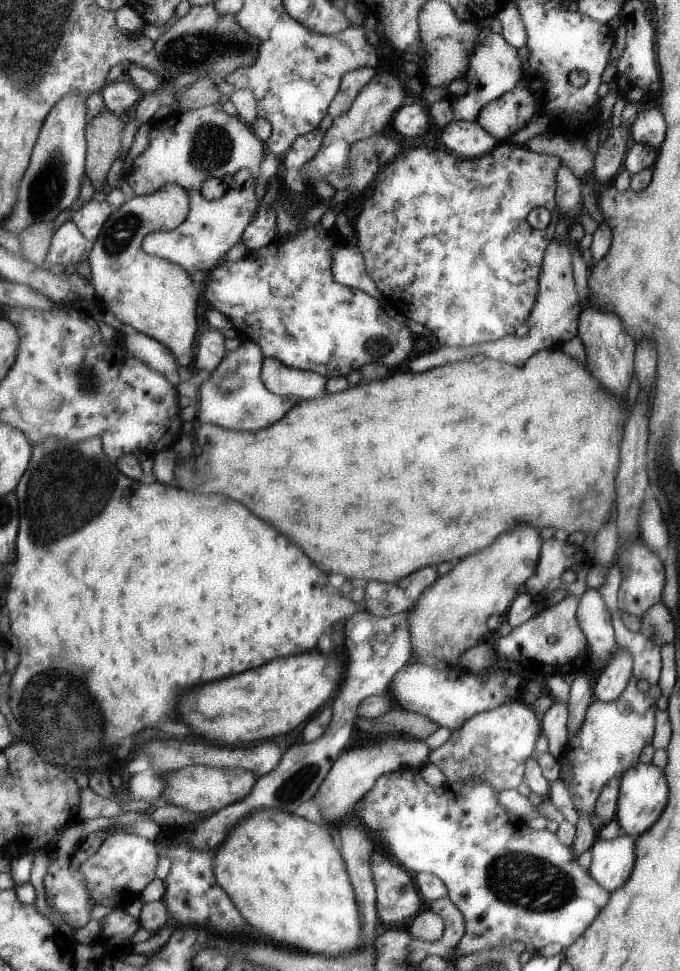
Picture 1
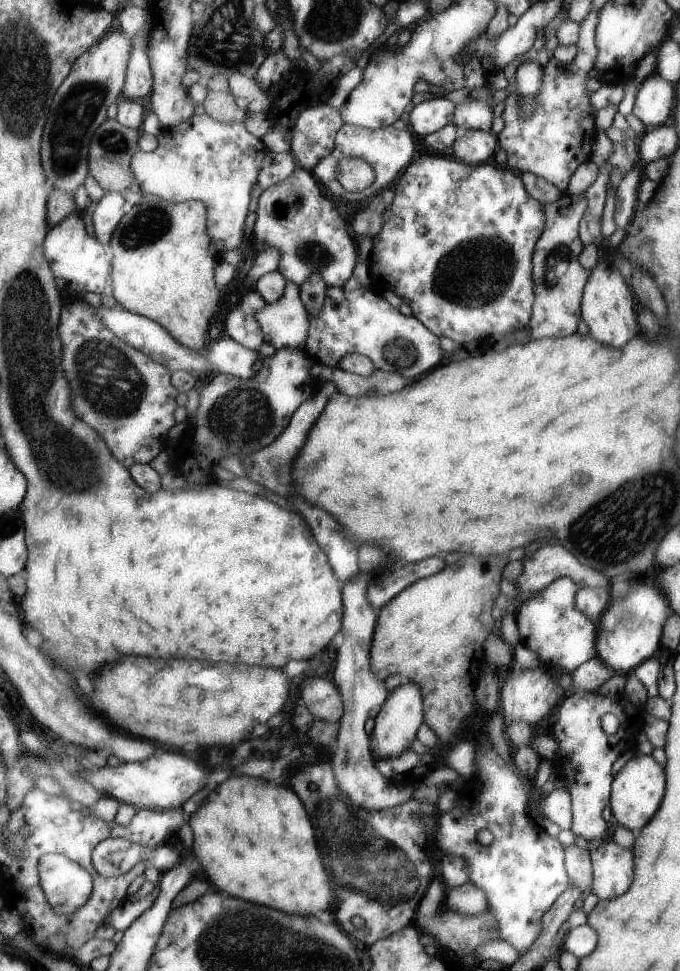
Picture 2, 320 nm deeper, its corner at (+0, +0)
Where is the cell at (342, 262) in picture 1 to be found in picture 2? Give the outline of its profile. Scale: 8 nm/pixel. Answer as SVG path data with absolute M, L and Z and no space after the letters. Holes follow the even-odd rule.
M297 168L290 178L265 189L253 211L257 215L253 242L259 250L281 250L279 271L288 282L300 286L311 274L318 273L328 288L344 288L354 276L359 257L356 237L341 218L333 198L309 170Z

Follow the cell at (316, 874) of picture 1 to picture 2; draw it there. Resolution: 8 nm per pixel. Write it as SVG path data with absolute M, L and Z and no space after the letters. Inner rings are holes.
M231 776L227 778L225 782L221 782L201 804L203 810L197 810L195 814L188 816L188 825L186 834L189 836L189 843L194 855L197 854L200 862L203 862L203 873L207 872L209 878L223 890L223 892L229 892L237 898L245 898L249 902L257 902L261 906L273 906L275 910L285 910L287 914L317 914L321 910L327 910L331 906L331 900L335 898L333 894L333 884L331 884L331 878L325 870L325 864L323 864L323 858L319 854L319 846L317 846L317 838L315 838L315 828L309 820L309 814L303 806L303 802L299 800L299 796L287 788L287 786L279 786L279 784L273 784L273 782L267 782L263 778L251 778L251 776Z

